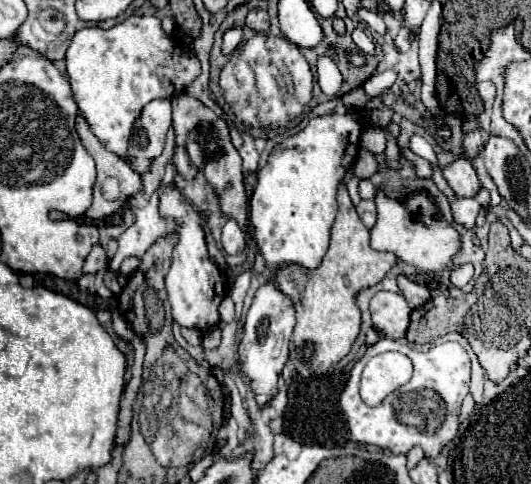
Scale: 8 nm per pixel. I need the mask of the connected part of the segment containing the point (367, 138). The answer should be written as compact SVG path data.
M365 126L361 132L361 146L373 154L383 154L387 146L385 132L375 126Z

